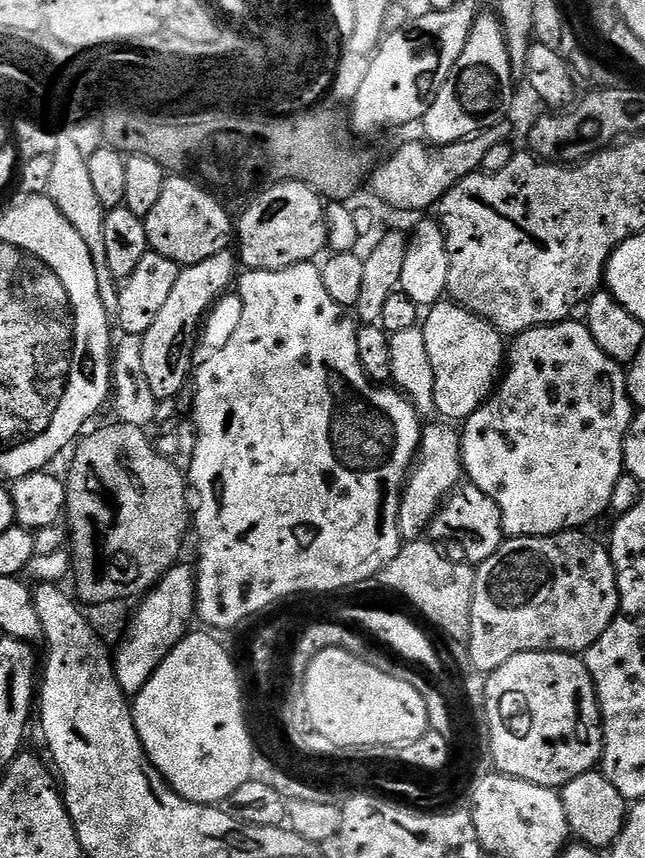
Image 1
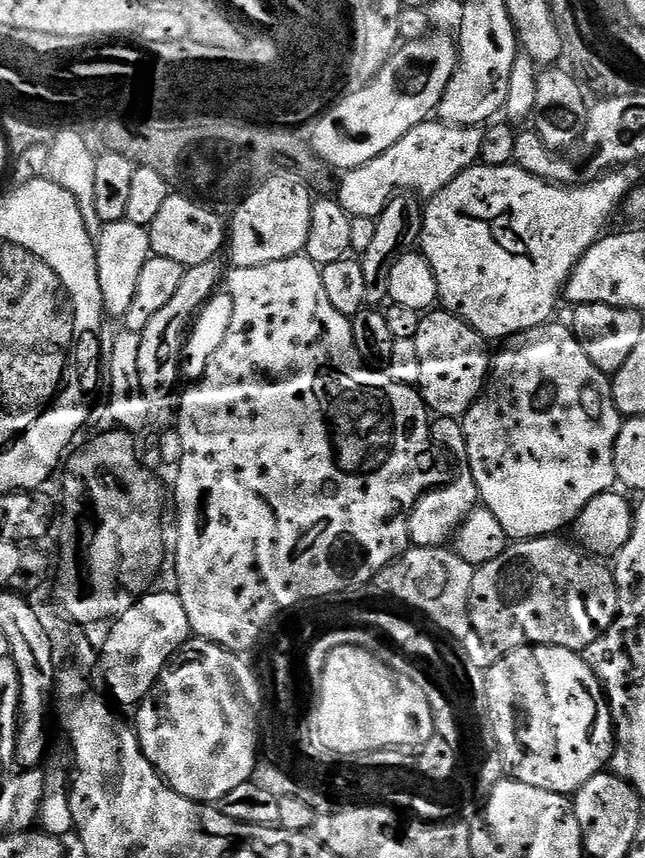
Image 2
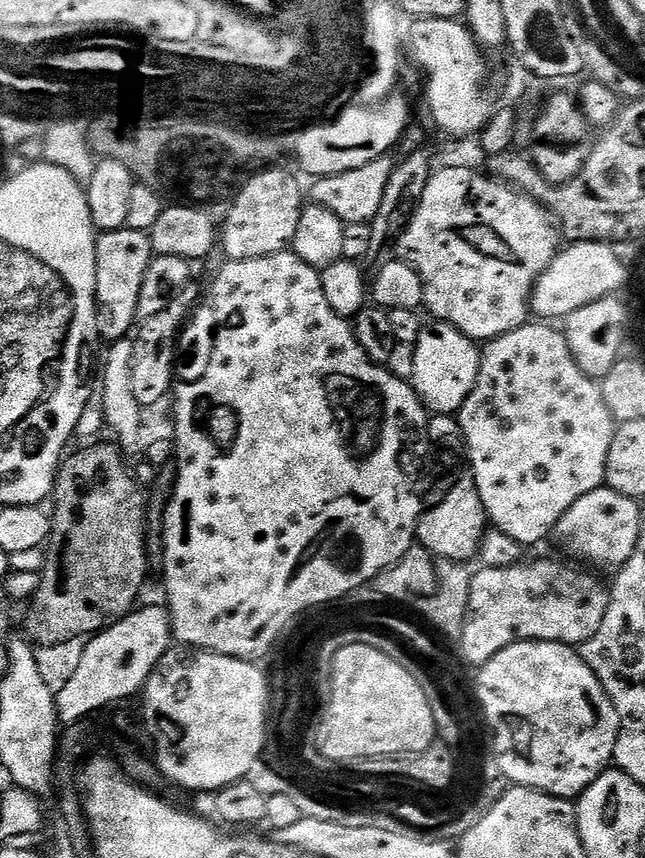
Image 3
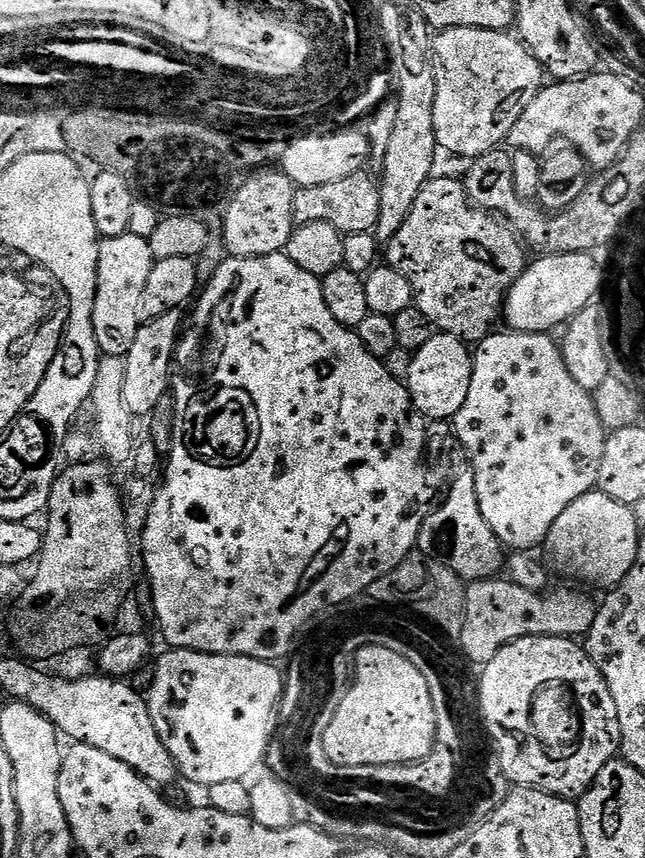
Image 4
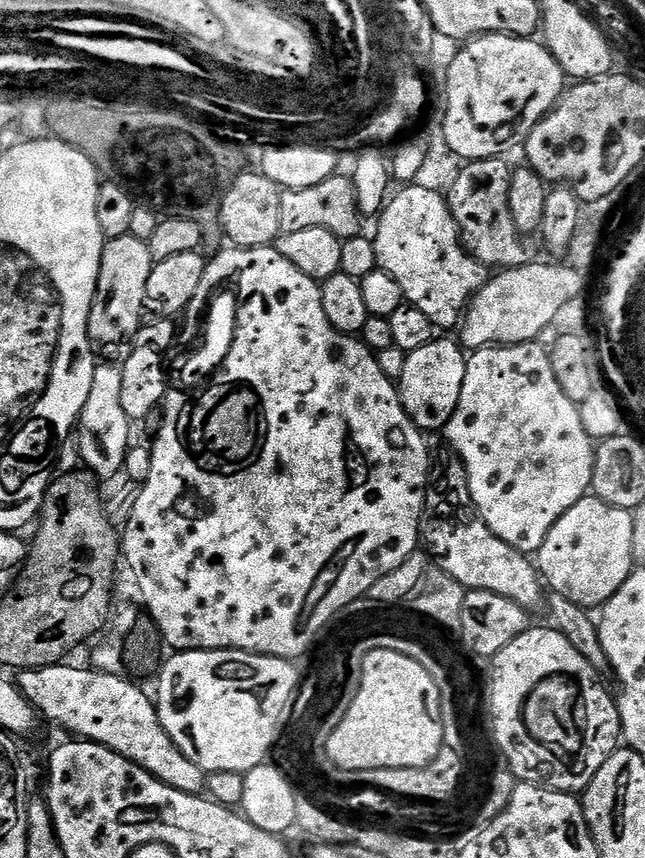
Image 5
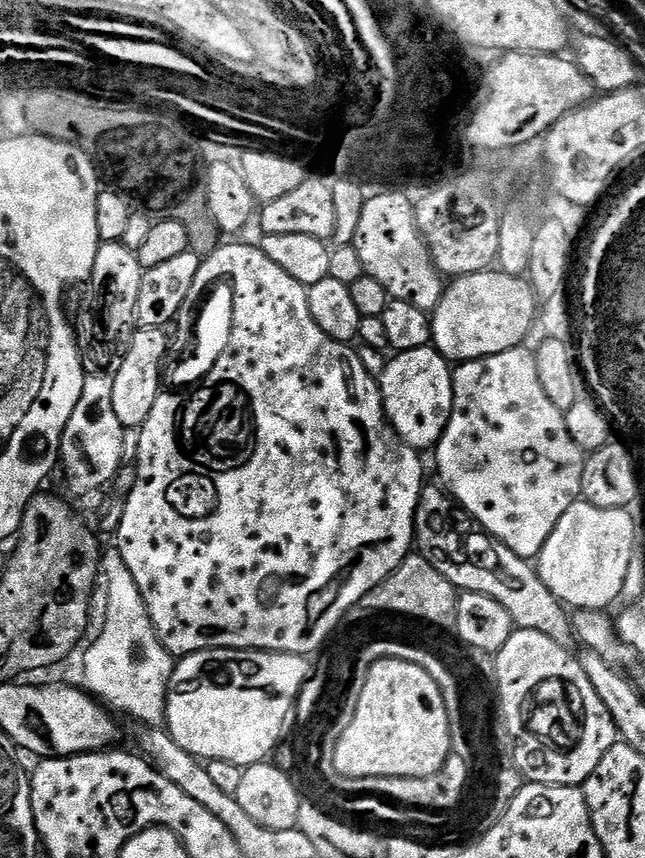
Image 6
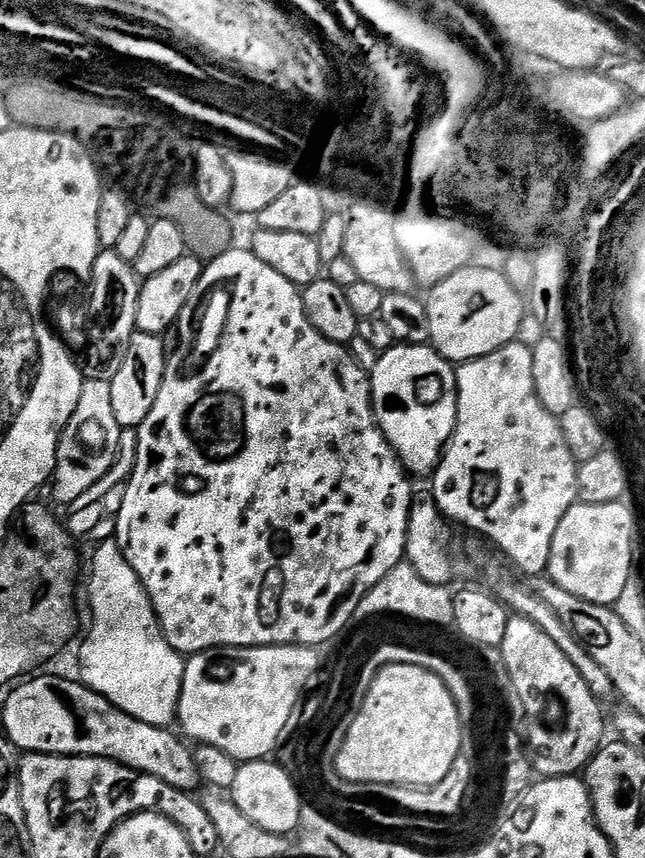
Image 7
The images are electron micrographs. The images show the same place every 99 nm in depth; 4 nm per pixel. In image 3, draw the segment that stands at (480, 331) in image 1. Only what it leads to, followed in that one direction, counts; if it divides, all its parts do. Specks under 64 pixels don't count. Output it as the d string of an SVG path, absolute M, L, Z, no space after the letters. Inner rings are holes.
M428 322L414 347L414 374L410 383L416 397L429 413L438 416L459 413L470 390L474 390L474 382L478 382L481 349L477 341L466 338L466 334L449 324Z

